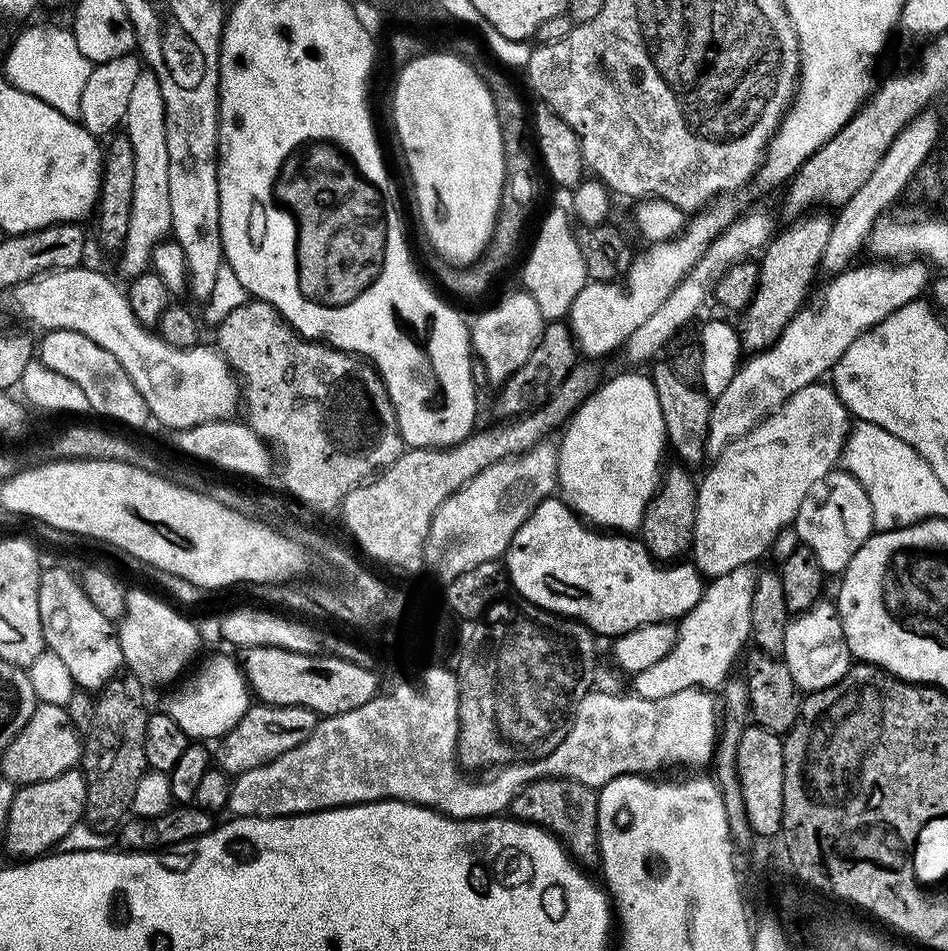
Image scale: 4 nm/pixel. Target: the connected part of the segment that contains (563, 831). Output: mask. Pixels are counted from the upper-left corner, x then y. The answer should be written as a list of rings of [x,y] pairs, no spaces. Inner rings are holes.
[[[551,776],[545,780],[535,780],[525,786],[511,802],[510,812],[515,819],[539,824],[552,833],[568,850],[568,855],[581,866],[596,864],[600,858],[598,842],[598,802],[597,789],[586,786],[570,778]]]

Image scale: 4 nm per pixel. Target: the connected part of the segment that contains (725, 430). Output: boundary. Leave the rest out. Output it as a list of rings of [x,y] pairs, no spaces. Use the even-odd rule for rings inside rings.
[[[923,259],[871,263],[858,268],[849,266],[835,273],[813,308],[801,308],[769,348],[749,355],[741,363],[730,386],[726,386],[726,390],[712,400],[708,427],[709,453],[718,454],[727,444],[745,436],[755,424],[771,416],[795,392],[802,390],[802,386],[815,384],[827,377],[842,354],[846,354],[854,338],[882,322],[882,318],[894,314],[894,310],[925,295],[930,284],[930,268]]]

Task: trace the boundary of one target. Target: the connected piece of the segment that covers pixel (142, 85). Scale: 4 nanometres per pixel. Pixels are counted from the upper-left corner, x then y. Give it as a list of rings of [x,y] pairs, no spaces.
[[[143,70],[138,76],[130,106],[126,106],[123,127],[133,143],[135,173],[129,229],[118,257],[121,274],[131,278],[141,276],[151,265],[154,246],[172,230],[170,185],[166,179],[166,166],[170,166],[170,154],[166,154],[166,106],[162,86],[151,70]]]

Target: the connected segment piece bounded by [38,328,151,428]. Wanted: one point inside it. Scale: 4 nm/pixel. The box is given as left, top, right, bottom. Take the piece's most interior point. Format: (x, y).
(108, 389)

